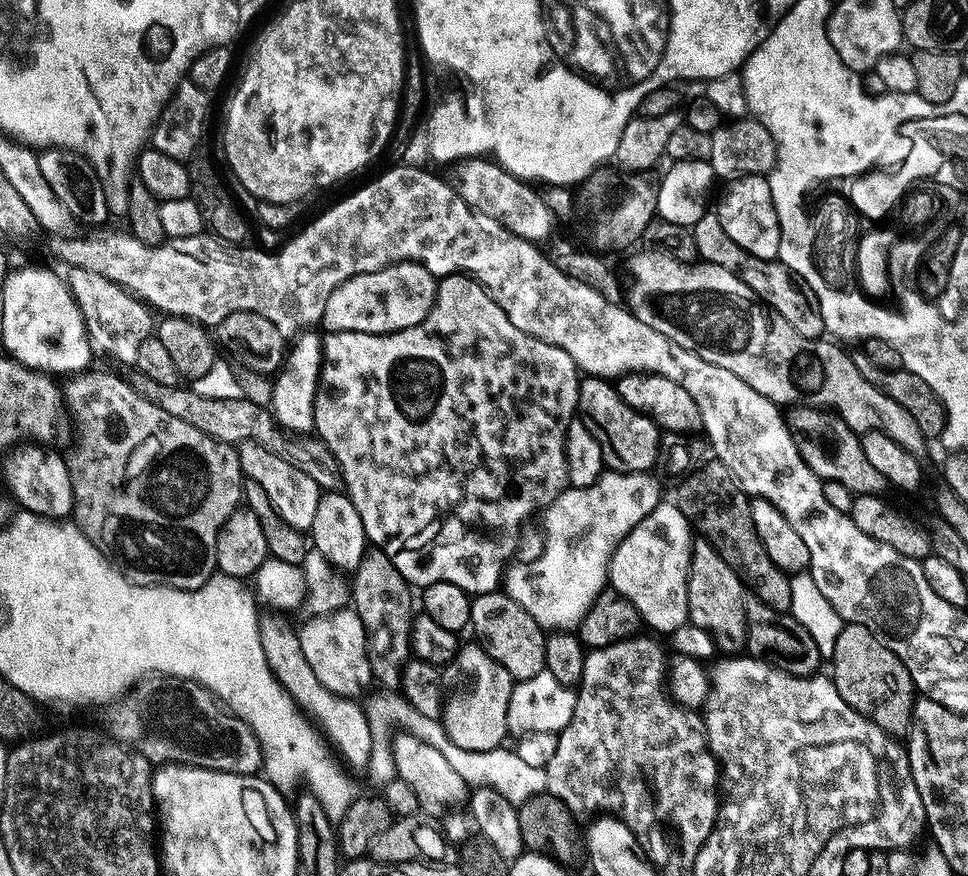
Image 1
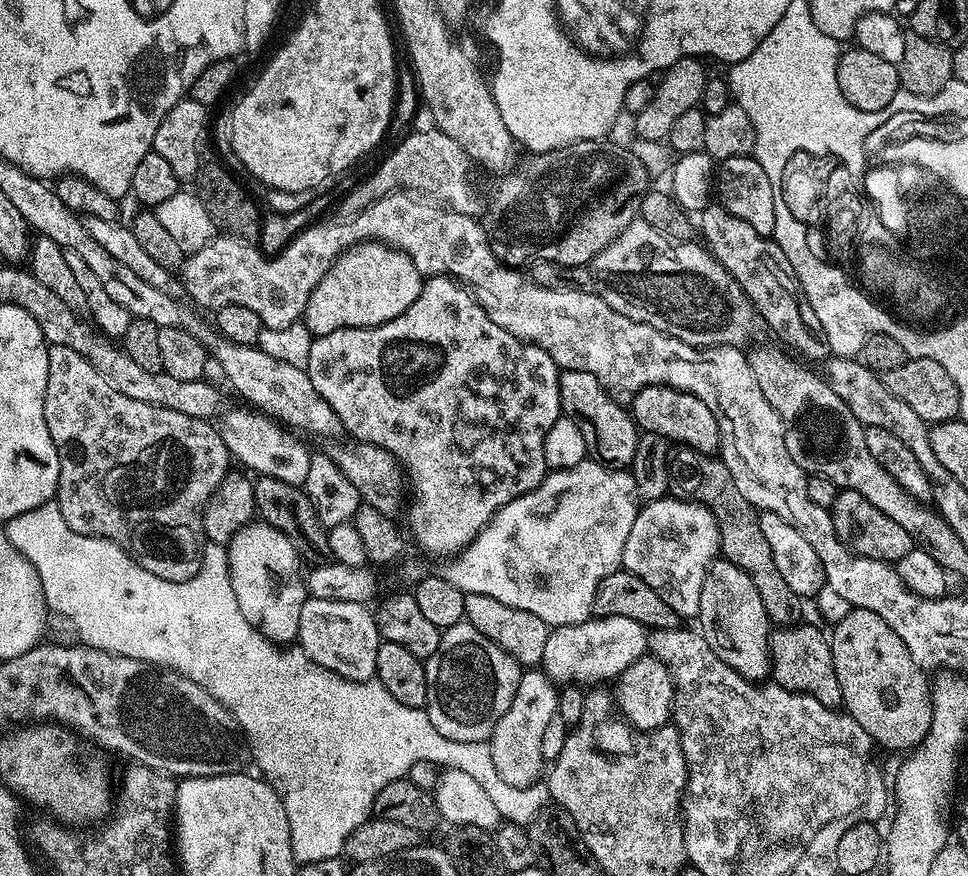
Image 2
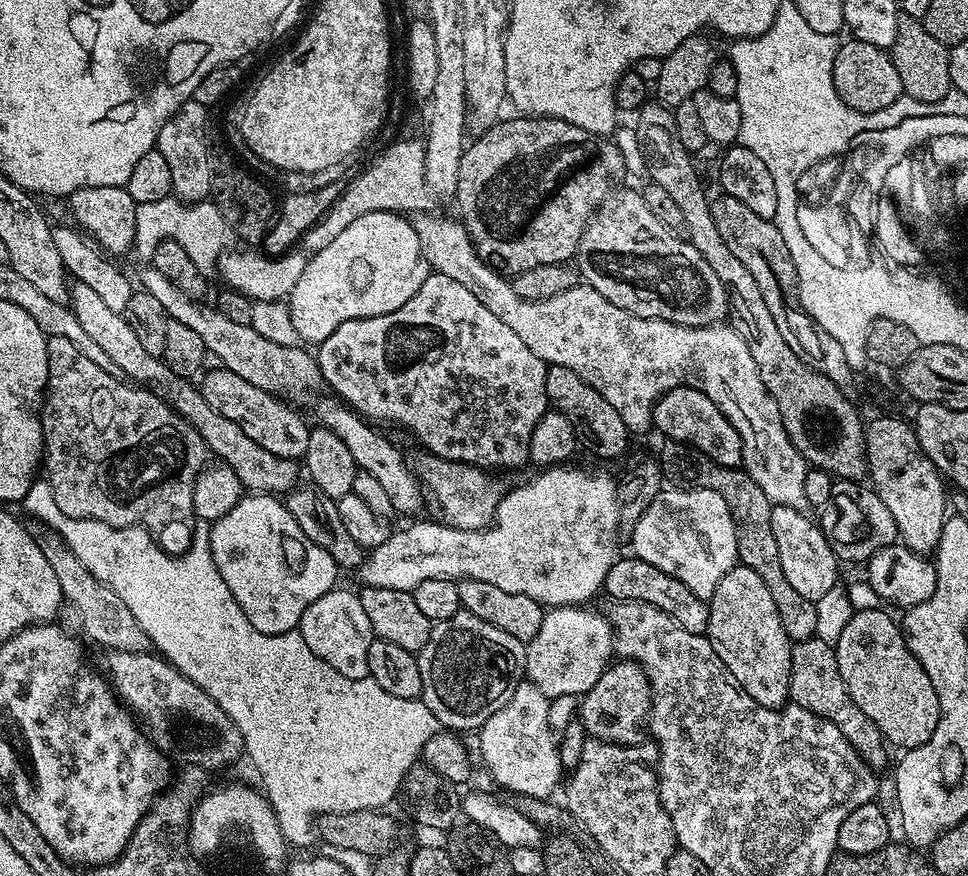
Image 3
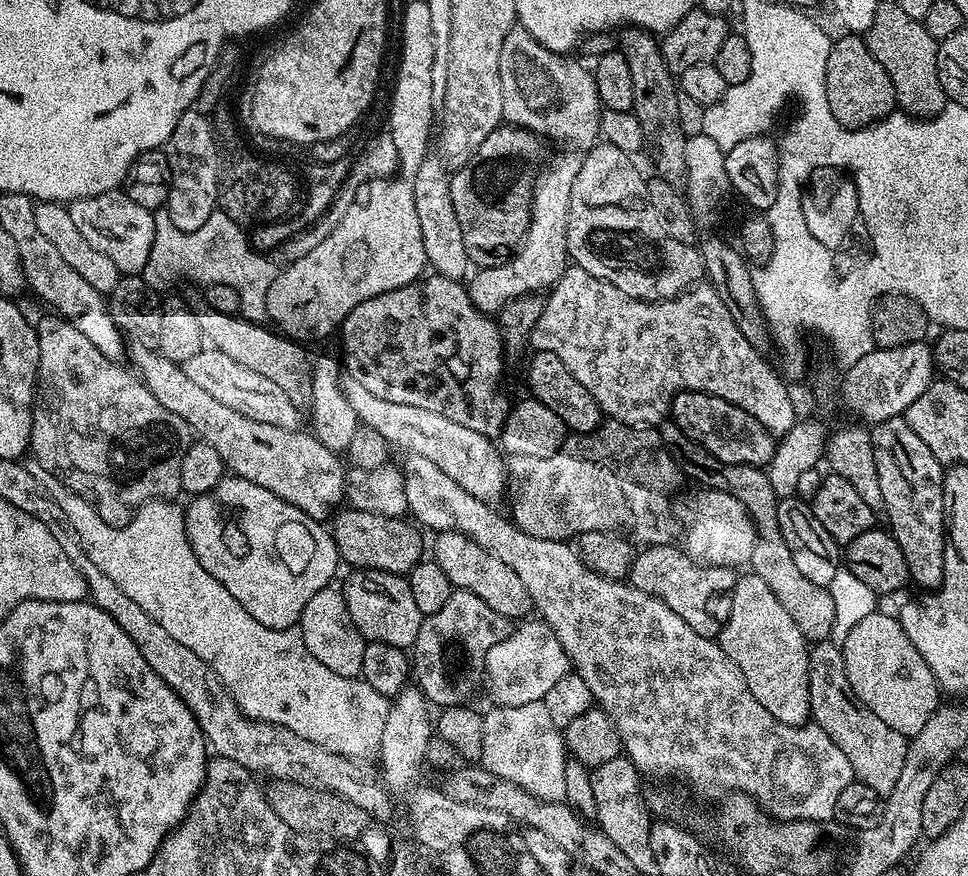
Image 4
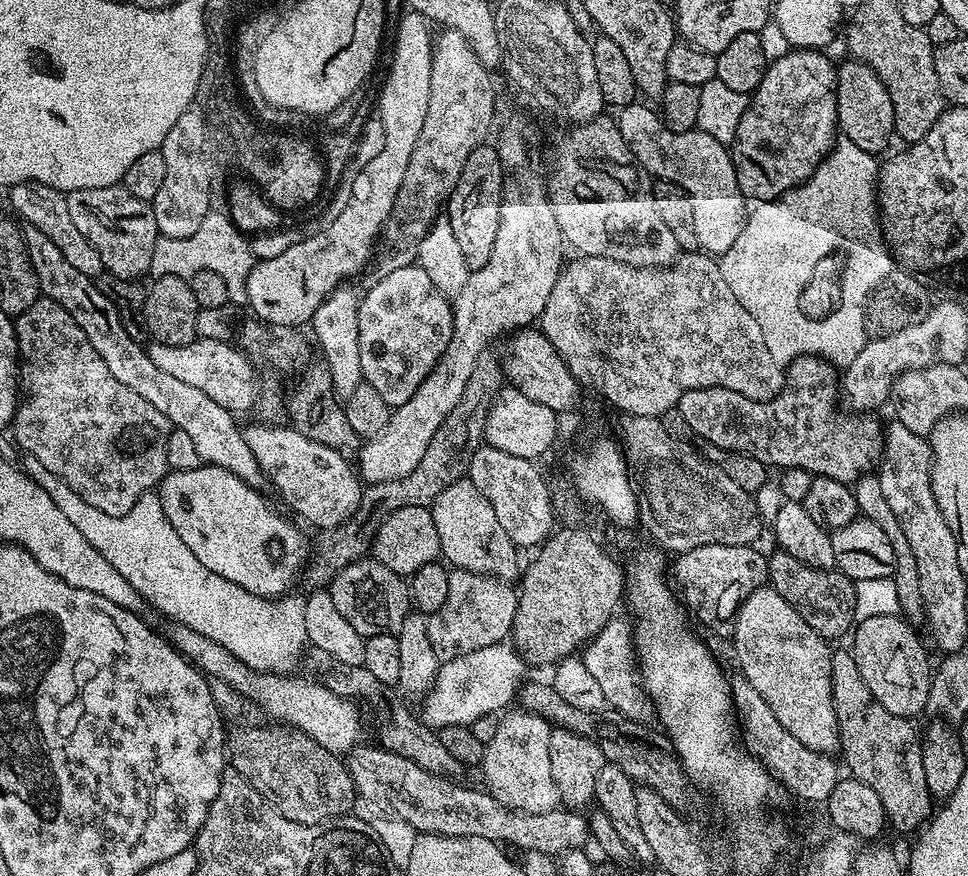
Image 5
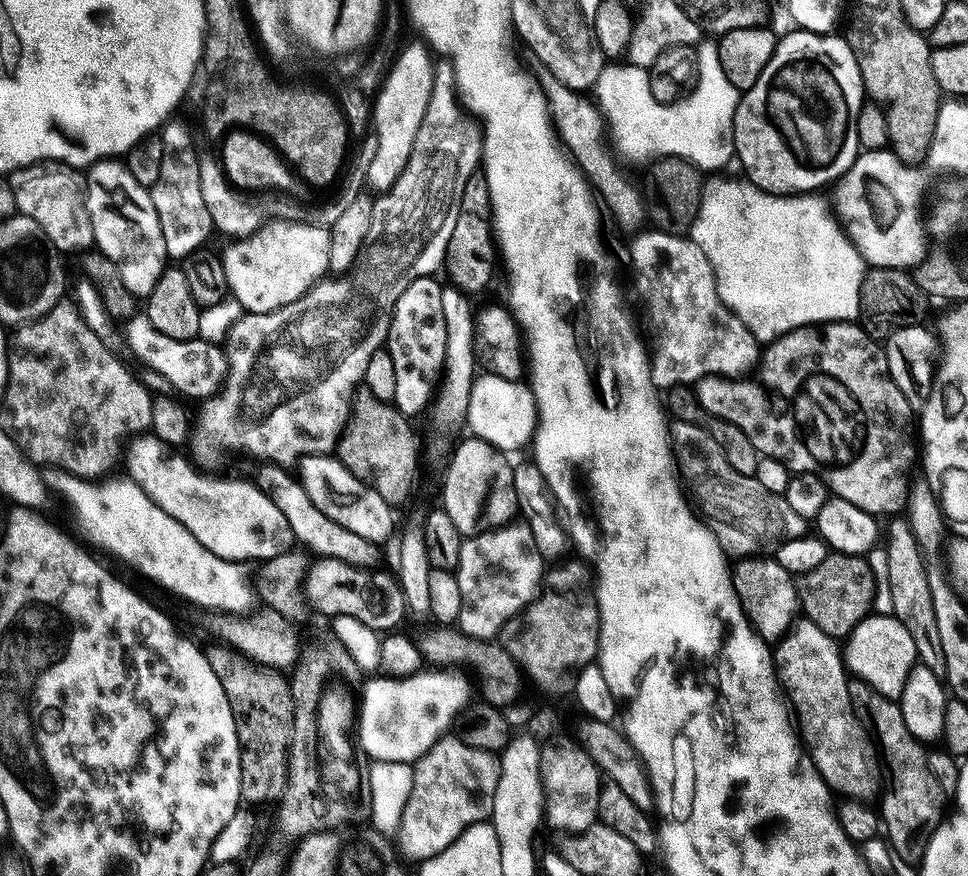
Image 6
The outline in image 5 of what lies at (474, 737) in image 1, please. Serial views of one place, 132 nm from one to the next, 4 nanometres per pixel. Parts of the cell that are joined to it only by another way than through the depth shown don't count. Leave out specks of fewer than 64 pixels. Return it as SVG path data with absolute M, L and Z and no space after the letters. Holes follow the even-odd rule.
M456 570L451 573L450 594L446 606L442 606L438 613L440 619L440 632L430 631L430 642L434 646L436 655L441 661L452 660L456 656L469 656L472 651L482 647L503 644L509 639L516 613L518 592L507 580L501 580L497 576L484 575L478 572L465 572Z

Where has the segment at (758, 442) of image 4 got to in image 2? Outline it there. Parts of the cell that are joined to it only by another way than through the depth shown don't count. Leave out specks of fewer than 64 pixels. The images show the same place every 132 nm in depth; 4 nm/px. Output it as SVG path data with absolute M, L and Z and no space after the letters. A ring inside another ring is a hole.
M651 384L631 393L630 411L640 432L662 434L669 442L709 454L719 453L720 431L718 418L710 414L710 406L689 392L672 388L669 384Z

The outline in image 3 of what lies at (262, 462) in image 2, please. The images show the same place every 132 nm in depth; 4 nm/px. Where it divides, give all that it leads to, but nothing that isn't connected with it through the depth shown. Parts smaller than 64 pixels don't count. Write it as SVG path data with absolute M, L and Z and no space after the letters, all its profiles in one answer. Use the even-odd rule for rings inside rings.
M216 366L213 372L203 373L204 381L199 381L201 394L222 414L222 418L230 418L249 438L254 438L258 446L270 450L270 454L278 454L280 458L299 461L306 454L306 446L310 442L310 424L303 420L292 408L287 408L279 395L262 390L246 378L238 378L230 369ZM308 423L308 424L307 424Z

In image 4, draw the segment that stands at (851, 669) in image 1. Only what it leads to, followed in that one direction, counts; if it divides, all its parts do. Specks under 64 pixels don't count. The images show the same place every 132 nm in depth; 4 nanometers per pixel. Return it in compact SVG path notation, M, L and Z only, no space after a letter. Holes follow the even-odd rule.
M878 611L872 612L860 622L848 634L842 645L844 649L844 665L846 666L846 678L851 695L864 704L886 722L886 726L898 730L906 738L917 736L918 733L930 722L932 715L942 704L942 693L937 684L930 666L926 666L926 658L918 654L914 642L906 638L906 630L902 630L899 619L887 617Z

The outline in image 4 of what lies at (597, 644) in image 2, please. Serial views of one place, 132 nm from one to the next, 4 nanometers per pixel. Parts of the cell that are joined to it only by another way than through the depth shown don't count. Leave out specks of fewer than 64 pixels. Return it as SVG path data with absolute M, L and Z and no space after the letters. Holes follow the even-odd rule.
M535 619L521 621L511 635L502 642L495 643L487 651L484 671L486 688L489 688L491 696L495 699L493 701L501 707L543 701L551 687L571 671L571 660L561 640L554 634L553 628L543 619Z

